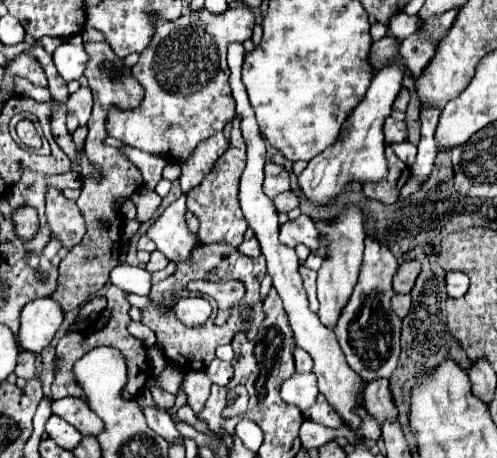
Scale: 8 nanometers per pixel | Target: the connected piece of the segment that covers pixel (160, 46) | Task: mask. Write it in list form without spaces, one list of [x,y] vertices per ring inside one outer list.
[[[248,6],[228,8],[224,14],[210,14],[206,8],[180,16],[174,22],[162,20],[156,22],[156,34],[148,48],[140,52],[140,60],[134,66],[134,78],[144,86],[146,96],[140,108],[136,110],[110,110],[108,114],[108,134],[124,140],[126,144],[144,150],[144,152],[158,152],[168,156],[174,162],[182,162],[190,156],[198,142],[210,138],[212,134],[220,132],[232,118],[234,118],[234,98],[228,86],[228,64],[226,64],[226,48],[230,42],[244,42],[252,36],[254,14]]]

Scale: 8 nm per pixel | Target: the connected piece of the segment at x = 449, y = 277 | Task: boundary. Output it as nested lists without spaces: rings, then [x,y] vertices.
[[[448,272],[446,274],[446,290],[448,290],[448,296],[452,298],[458,298],[462,296],[466,290],[468,290],[468,276],[464,276],[462,272]]]

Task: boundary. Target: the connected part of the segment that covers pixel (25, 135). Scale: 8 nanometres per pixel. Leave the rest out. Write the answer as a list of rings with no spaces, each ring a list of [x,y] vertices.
[[[23,119],[19,121],[18,126],[16,126],[16,132],[20,136],[20,140],[28,146],[28,148],[40,148],[42,146],[42,140],[34,128],[34,124],[29,121],[29,119]]]

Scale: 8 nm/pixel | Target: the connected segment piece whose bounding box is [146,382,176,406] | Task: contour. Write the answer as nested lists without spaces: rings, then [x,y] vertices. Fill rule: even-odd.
[[[148,382],[148,384],[146,384],[146,388],[152,392],[152,398],[154,398],[154,402],[156,402],[158,406],[174,406],[176,396],[172,396],[170,392],[162,390],[162,388],[160,388],[160,386],[156,386],[154,382]]]

